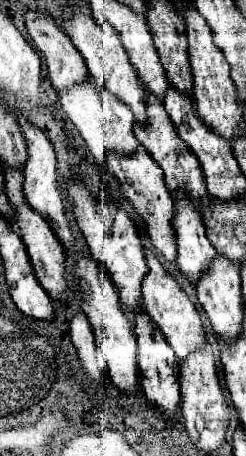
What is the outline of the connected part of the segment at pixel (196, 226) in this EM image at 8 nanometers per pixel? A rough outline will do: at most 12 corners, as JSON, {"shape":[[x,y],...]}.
{"shape":[[176,192],[176,266],[196,288],[216,256],[202,216]]}

